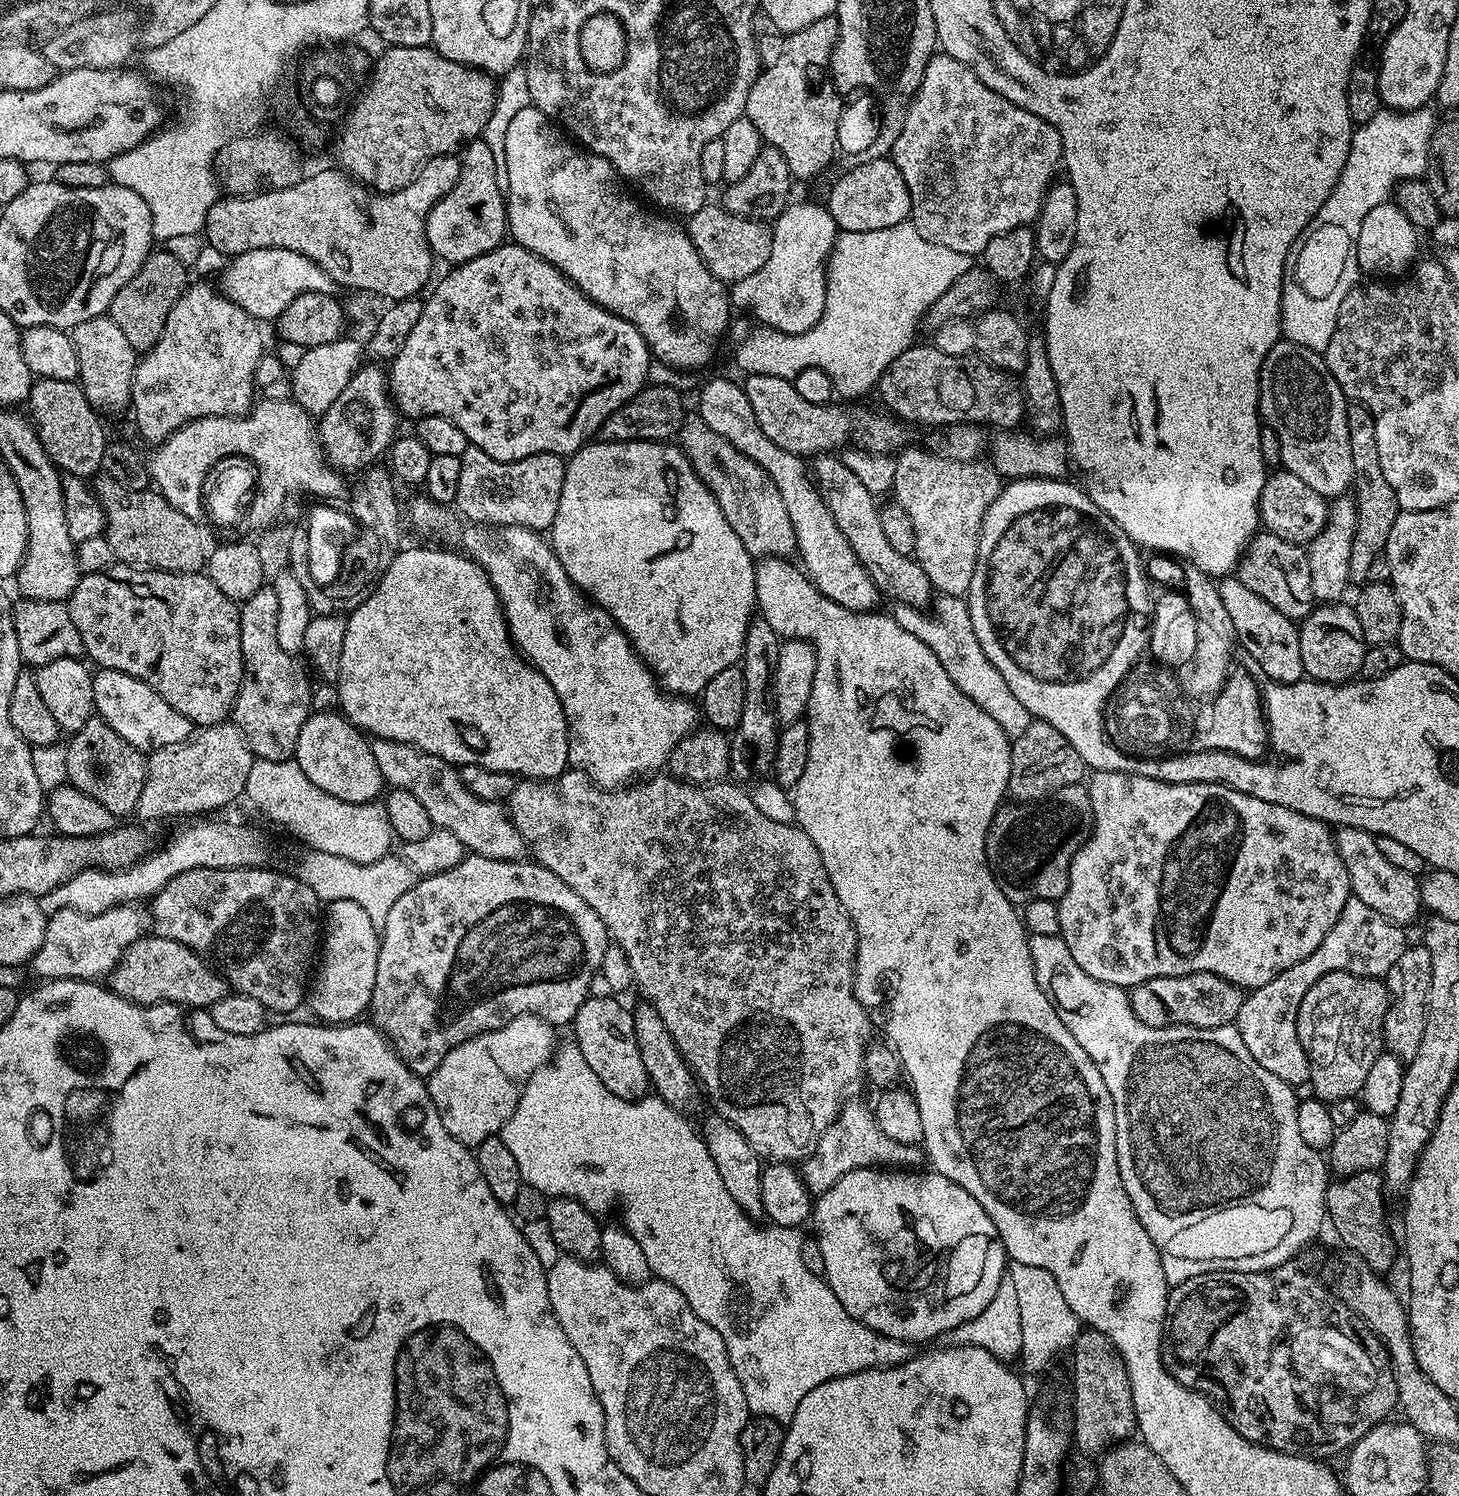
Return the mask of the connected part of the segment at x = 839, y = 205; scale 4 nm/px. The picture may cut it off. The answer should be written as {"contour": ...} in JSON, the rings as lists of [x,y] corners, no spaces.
{"contour":[[[890,158],[861,160],[861,164],[842,173],[828,192],[826,207],[837,229],[840,232],[869,232],[905,223],[912,214],[912,199],[910,190],[906,190],[906,178],[902,178],[902,170],[898,170]]]}

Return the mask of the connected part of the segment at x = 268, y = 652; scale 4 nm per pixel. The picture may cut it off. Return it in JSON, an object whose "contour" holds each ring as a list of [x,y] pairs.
{"contour":[[[270,586],[250,594],[239,610],[244,673],[231,719],[242,730],[255,759],[286,762],[295,757],[298,734],[302,734],[302,726],[312,712],[314,684],[308,681],[305,665],[278,646],[278,597]]]}

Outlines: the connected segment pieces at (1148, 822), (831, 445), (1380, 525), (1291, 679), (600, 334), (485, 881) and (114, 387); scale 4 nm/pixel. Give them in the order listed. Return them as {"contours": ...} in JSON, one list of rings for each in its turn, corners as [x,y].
{"contours":[[[[1123,770],[1093,771],[1091,776],[1086,787],[1092,807],[1092,833],[1070,862],[1070,878],[1066,886],[1066,894],[1062,894],[1057,910],[1057,917],[1060,920],[1058,935],[1066,942],[1074,962],[1078,962],[1078,966],[1082,966],[1082,970],[1086,970],[1090,978],[1131,990],[1150,978],[1209,972],[1218,978],[1226,978],[1226,982],[1251,990],[1258,986],[1266,986],[1266,982],[1278,978],[1282,970],[1290,970],[1290,966],[1314,954],[1322,938],[1330,934],[1334,922],[1338,922],[1342,914],[1342,906],[1346,906],[1352,887],[1350,878],[1346,874],[1346,866],[1336,849],[1333,829],[1323,820],[1298,814],[1298,810],[1290,810],[1274,802],[1262,802],[1262,798],[1242,794],[1242,790],[1234,790],[1225,784],[1214,782],[1171,784],[1146,778],[1137,772]]],[[[770,374],[748,376],[745,381],[742,387],[746,398],[750,398],[758,426],[762,426],[762,434],[795,456],[812,458],[817,454],[835,453],[843,449],[849,443],[848,436],[856,432],[856,420],[850,409],[839,408],[836,404],[815,404],[795,388],[797,385],[793,381],[774,378]]],[[[1355,402],[1348,405],[1346,426],[1350,426],[1350,458],[1354,476],[1354,499],[1356,501],[1356,529],[1354,530],[1354,546],[1350,550],[1349,581],[1360,586],[1368,580],[1370,565],[1374,558],[1384,555],[1384,547],[1390,538],[1390,529],[1394,527],[1394,518],[1398,518],[1401,509],[1398,498],[1394,498],[1394,490],[1390,490],[1390,482],[1386,482],[1386,474],[1382,474],[1382,466],[1378,462],[1378,437],[1374,435],[1374,418],[1364,404]]],[[[1224,578],[1219,581],[1222,602],[1230,613],[1230,622],[1234,622],[1235,639],[1240,640],[1248,656],[1261,668],[1267,679],[1279,684],[1293,684],[1305,679],[1302,666],[1302,646],[1299,627],[1286,614],[1278,614],[1266,598],[1258,598],[1254,590],[1242,586],[1239,578]]],[[[505,242],[494,250],[482,254],[465,264],[457,264],[436,284],[432,297],[424,300],[422,318],[418,318],[410,338],[406,338],[406,346],[398,350],[398,354],[390,362],[386,375],[392,399],[399,411],[411,418],[422,416],[441,416],[450,418],[462,434],[466,434],[469,445],[486,450],[490,458],[498,458],[498,462],[514,462],[522,458],[530,458],[539,452],[558,454],[565,458],[571,457],[573,452],[583,448],[595,437],[601,426],[626,402],[633,400],[640,389],[645,387],[648,376],[648,360],[650,349],[642,334],[630,322],[626,322],[618,314],[608,312],[598,306],[576,284],[571,284],[568,277],[563,276],[550,262],[538,258],[521,244]]],[[[468,854],[458,866],[442,874],[417,879],[412,888],[406,890],[406,894],[402,894],[394,906],[390,906],[390,914],[386,914],[386,926],[379,929],[378,974],[374,974],[374,994],[368,1003],[368,1012],[372,1027],[387,1038],[398,1058],[402,1058],[402,1062],[414,1075],[421,1078],[431,1076],[438,1062],[442,1062],[442,1058],[446,1058],[454,1046],[462,1046],[462,1042],[483,1032],[498,1030],[519,1016],[537,1016],[553,1026],[571,1025],[582,1002],[588,999],[591,979],[599,973],[603,955],[610,945],[608,928],[602,918],[594,914],[594,910],[590,910],[590,906],[586,906],[586,902],[582,902],[582,898],[578,898],[578,894],[574,894],[566,882],[562,882],[562,878],[558,878],[558,874],[546,870],[538,862],[524,863]]],[[[105,314],[86,318],[86,322],[78,322],[78,326],[70,330],[70,335],[78,350],[78,383],[93,408],[101,414],[120,412],[123,408],[125,411],[132,403],[132,379],[138,363],[138,354],[134,346],[130,346],[126,334],[122,334],[112,317]]]]}

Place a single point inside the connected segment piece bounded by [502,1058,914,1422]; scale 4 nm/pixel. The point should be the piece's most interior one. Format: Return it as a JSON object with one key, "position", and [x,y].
{"position":[785,1331]}

